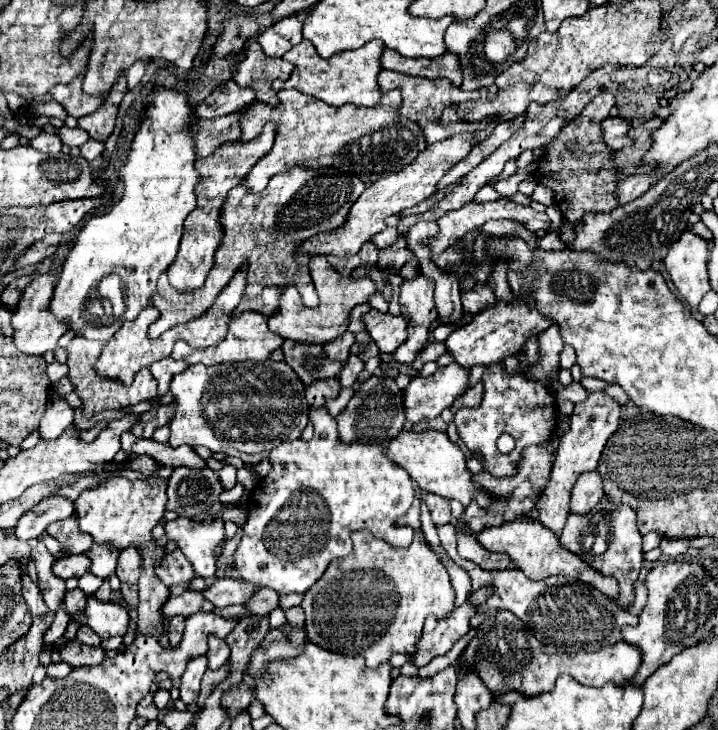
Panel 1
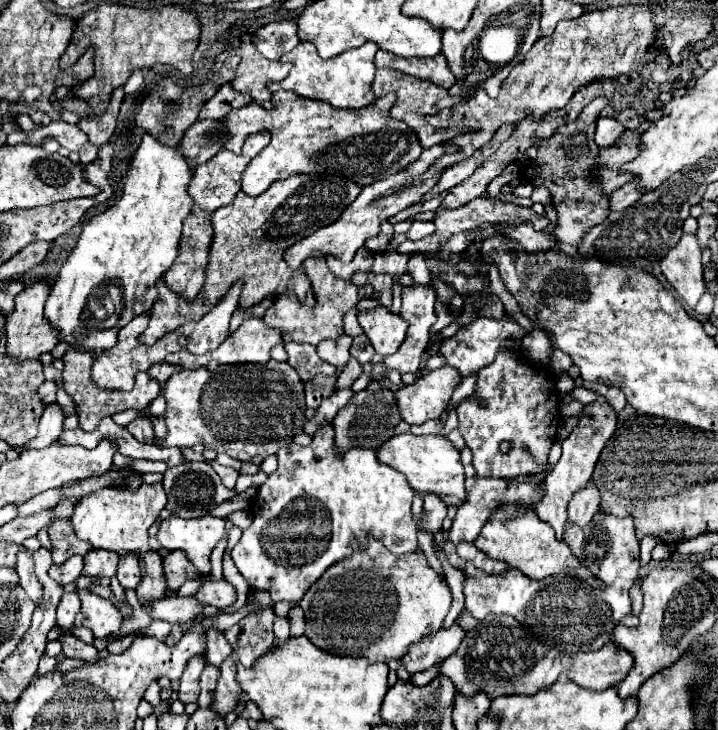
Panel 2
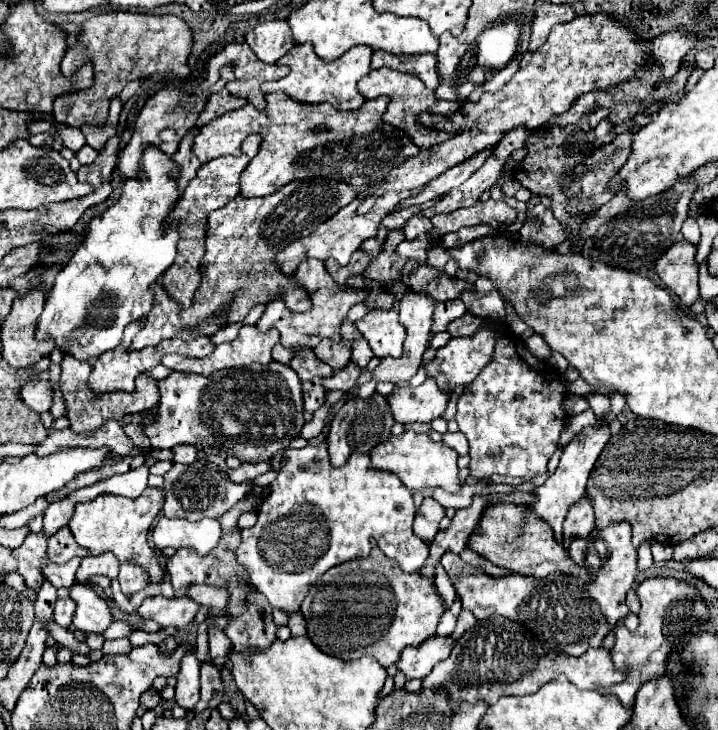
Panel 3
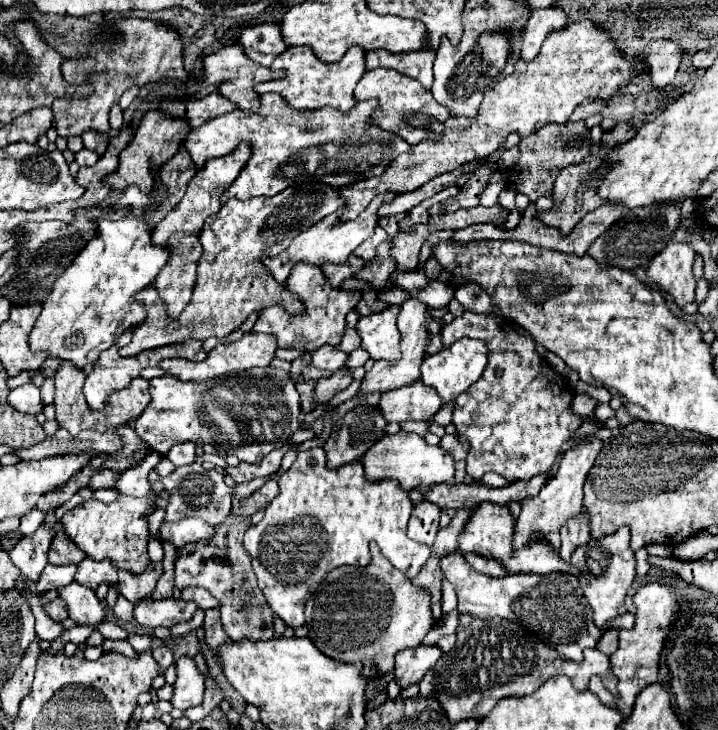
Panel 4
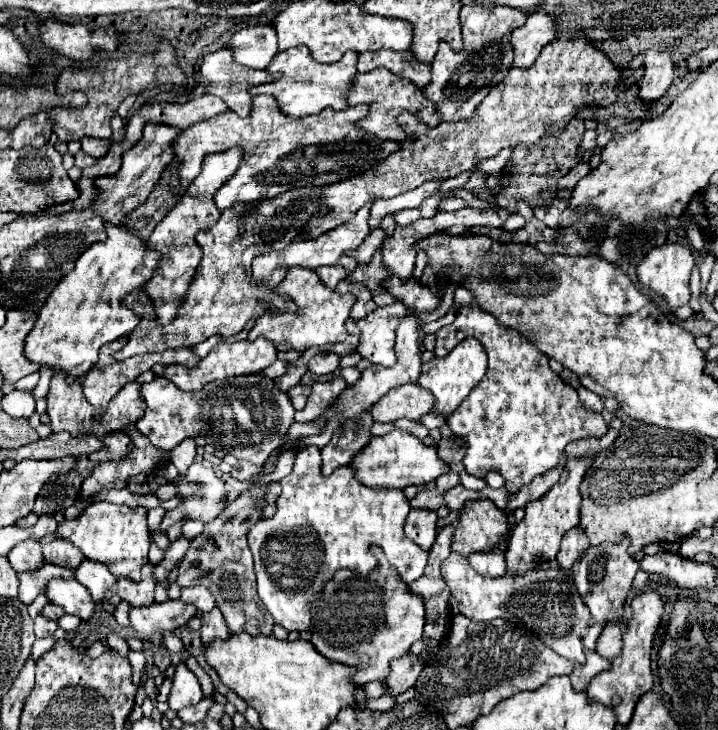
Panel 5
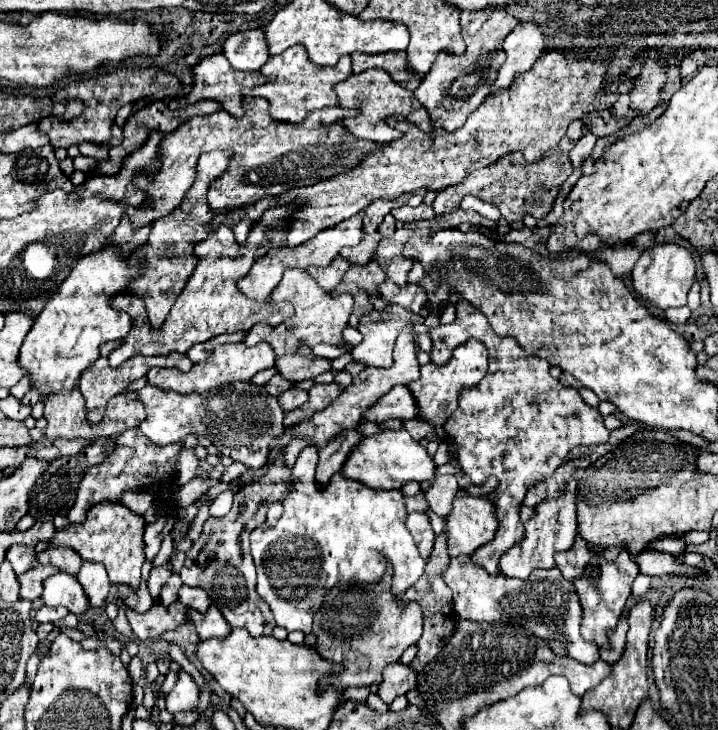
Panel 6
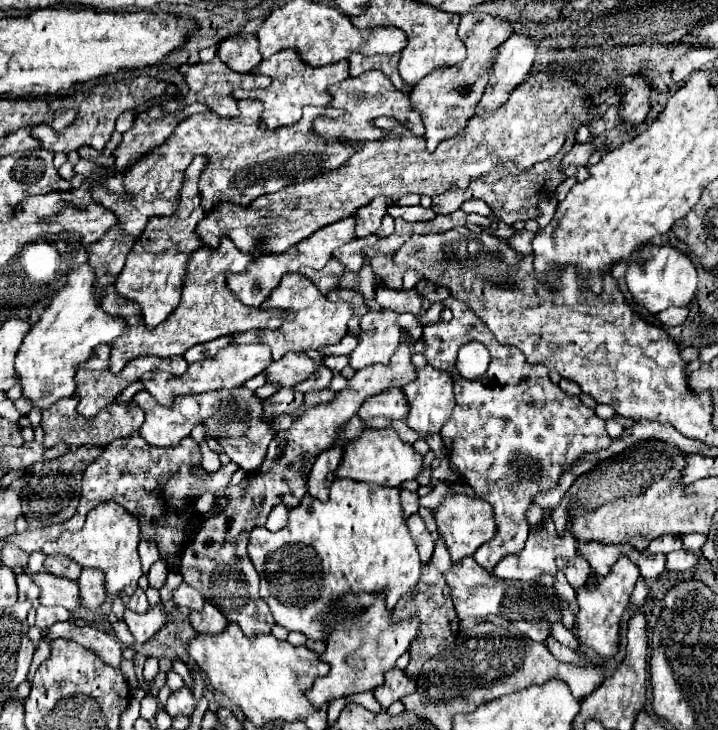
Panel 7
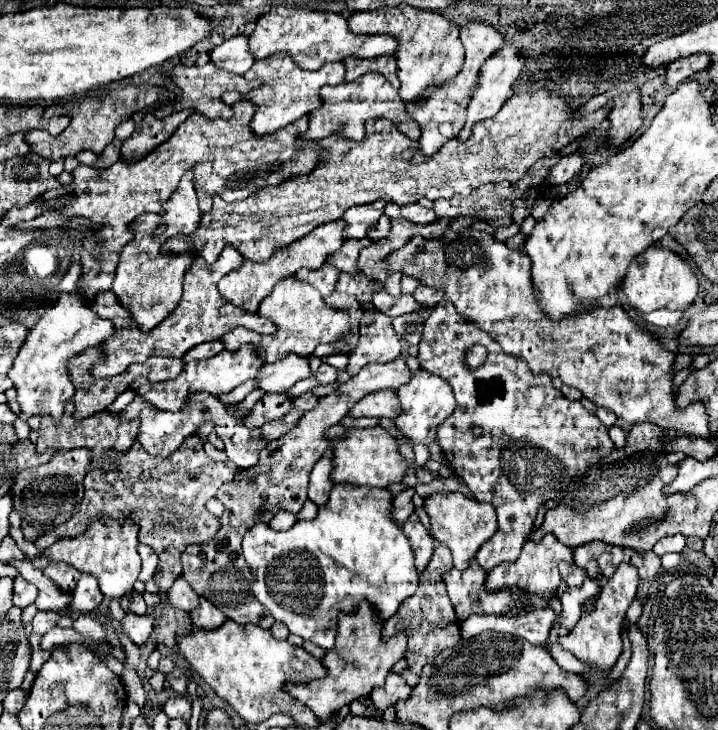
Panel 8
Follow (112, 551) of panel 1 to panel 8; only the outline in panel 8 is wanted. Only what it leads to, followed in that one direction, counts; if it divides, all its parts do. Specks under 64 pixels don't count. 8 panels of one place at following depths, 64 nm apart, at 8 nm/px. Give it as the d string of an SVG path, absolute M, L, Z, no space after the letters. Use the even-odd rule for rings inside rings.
M82 574L82 578L78 580L78 584L74 588L74 598L72 598L70 608L88 614L100 606L102 598L104 598L104 594L98 588L98 580L92 574Z

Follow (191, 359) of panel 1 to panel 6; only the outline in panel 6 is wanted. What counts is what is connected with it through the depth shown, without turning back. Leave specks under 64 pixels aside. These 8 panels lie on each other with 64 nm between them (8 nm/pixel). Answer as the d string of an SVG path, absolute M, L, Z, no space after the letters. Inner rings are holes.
M260 342L256 346L246 346L246 344L224 344L224 346L216 346L214 352L204 360L192 366L190 372L182 372L178 368L152 368L148 372L148 382L160 388L172 388L180 394L190 394L190 392L206 392L212 390L216 386L220 386L222 382L232 382L232 380L250 380L256 372L274 366L276 362L276 354L272 350L270 344Z

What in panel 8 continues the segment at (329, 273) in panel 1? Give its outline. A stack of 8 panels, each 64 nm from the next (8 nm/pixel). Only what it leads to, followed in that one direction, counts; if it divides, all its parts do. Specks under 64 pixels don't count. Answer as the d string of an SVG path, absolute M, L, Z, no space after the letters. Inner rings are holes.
M296 276L282 278L276 284L276 288L270 292L270 296L262 300L258 314L272 318L272 322L278 326L278 330L274 334L254 334L248 330L230 332L222 340L222 342L228 342L226 344L228 350L236 350L240 344L254 344L254 346L260 346L264 350L266 362L276 362L276 360L282 360L284 356L288 356L290 352L308 356L322 342L334 344L334 342L342 340L342 336L348 334L348 328L350 328L346 312L326 306L320 292L314 286L310 286L308 282L298 280Z

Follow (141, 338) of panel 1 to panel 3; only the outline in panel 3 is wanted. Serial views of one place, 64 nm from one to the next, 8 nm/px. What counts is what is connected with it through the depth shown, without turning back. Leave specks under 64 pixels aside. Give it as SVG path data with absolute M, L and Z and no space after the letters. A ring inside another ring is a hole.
M142 322L128 324L122 336L122 342L112 352L106 352L104 356L100 356L100 360L104 358L104 362L94 362L88 384L96 394L132 392L136 376L156 366L152 360L152 354L158 350L146 348L146 350L128 352L132 344L132 336L140 330L142 330Z

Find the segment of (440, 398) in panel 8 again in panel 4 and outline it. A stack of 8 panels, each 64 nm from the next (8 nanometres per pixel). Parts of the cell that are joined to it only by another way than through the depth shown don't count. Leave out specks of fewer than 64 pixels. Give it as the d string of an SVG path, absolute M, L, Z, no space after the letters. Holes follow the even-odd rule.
M472 338L456 340L450 348L426 356L426 360L422 362L422 382L436 388L436 392L442 396L444 402L450 402L458 394L466 392L468 386L482 376L482 370L486 368L486 358L488 358L488 344L484 340L472 340Z

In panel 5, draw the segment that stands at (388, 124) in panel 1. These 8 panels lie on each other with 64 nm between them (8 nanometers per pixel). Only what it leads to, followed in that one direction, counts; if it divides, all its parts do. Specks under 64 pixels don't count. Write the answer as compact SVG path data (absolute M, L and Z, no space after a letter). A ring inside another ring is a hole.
M262 94L254 96L254 110L250 116L240 118L236 112L228 110L214 118L192 124L176 140L176 156L184 162L180 166L180 180L172 180L174 192L186 190L188 184L198 176L202 160L206 154L224 152L234 146L244 148L244 160L238 172L228 180L214 196L218 210L230 208L236 202L254 202L258 198L274 198L290 188L302 186L326 186L336 180L346 180L356 174L374 170L388 154L400 148L400 142L378 140L376 136L358 128L358 120L368 114L368 104L350 106L348 110L322 110L320 114L290 118L286 116L274 96Z

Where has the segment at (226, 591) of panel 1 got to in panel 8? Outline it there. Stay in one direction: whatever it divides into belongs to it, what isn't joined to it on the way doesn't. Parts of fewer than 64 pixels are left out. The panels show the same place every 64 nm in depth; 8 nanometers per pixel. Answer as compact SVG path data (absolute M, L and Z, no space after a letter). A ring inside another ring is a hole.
M180 576L176 578L176 582L172 584L172 588L168 590L168 600L174 608L178 610L184 610L184 612L190 612L190 610L196 610L200 606L200 596L188 586L188 582Z

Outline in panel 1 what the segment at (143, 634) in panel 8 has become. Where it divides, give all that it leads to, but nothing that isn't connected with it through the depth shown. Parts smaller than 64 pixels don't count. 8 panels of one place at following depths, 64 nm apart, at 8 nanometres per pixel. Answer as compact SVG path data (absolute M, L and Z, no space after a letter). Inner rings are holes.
M186 590L180 596L170 596L162 606L162 614L166 618L172 618L172 616L188 618L192 612L200 612L206 608L208 608L208 602L200 590Z

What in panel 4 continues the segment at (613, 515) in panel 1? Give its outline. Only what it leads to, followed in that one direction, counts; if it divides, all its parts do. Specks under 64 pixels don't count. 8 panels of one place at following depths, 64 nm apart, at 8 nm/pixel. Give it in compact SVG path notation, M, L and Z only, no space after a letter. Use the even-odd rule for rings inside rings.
M622 526L620 530L616 530L610 536L592 538L586 546L578 546L572 552L570 562L584 572L584 576L580 578L580 588L594 610L596 624L608 624L616 616L626 612L624 598L636 578L636 558L630 548L630 528L628 526Z

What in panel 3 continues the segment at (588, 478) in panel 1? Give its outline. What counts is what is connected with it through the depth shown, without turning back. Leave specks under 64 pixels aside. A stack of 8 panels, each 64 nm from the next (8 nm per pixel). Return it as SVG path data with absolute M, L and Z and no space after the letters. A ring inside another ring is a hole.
M584 494L582 500L568 510L564 520L564 548L568 548L570 538L586 536L594 528L594 508L590 504L590 496Z

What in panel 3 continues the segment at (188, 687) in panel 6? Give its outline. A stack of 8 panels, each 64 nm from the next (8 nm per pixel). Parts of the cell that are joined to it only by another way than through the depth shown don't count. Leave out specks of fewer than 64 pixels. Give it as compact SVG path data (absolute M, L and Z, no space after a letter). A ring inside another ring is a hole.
M192 654L184 656L184 664L178 672L178 684L176 684L176 704L182 708L194 708L200 698L200 666L202 662Z

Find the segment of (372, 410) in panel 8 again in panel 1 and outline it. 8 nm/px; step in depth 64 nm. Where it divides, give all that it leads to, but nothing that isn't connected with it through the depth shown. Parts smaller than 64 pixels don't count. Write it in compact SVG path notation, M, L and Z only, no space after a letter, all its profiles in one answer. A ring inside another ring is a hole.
M452 362L440 366L432 376L416 376L404 390L404 406L408 420L418 424L420 420L436 418L444 408L450 408L456 398L468 390L470 370Z

